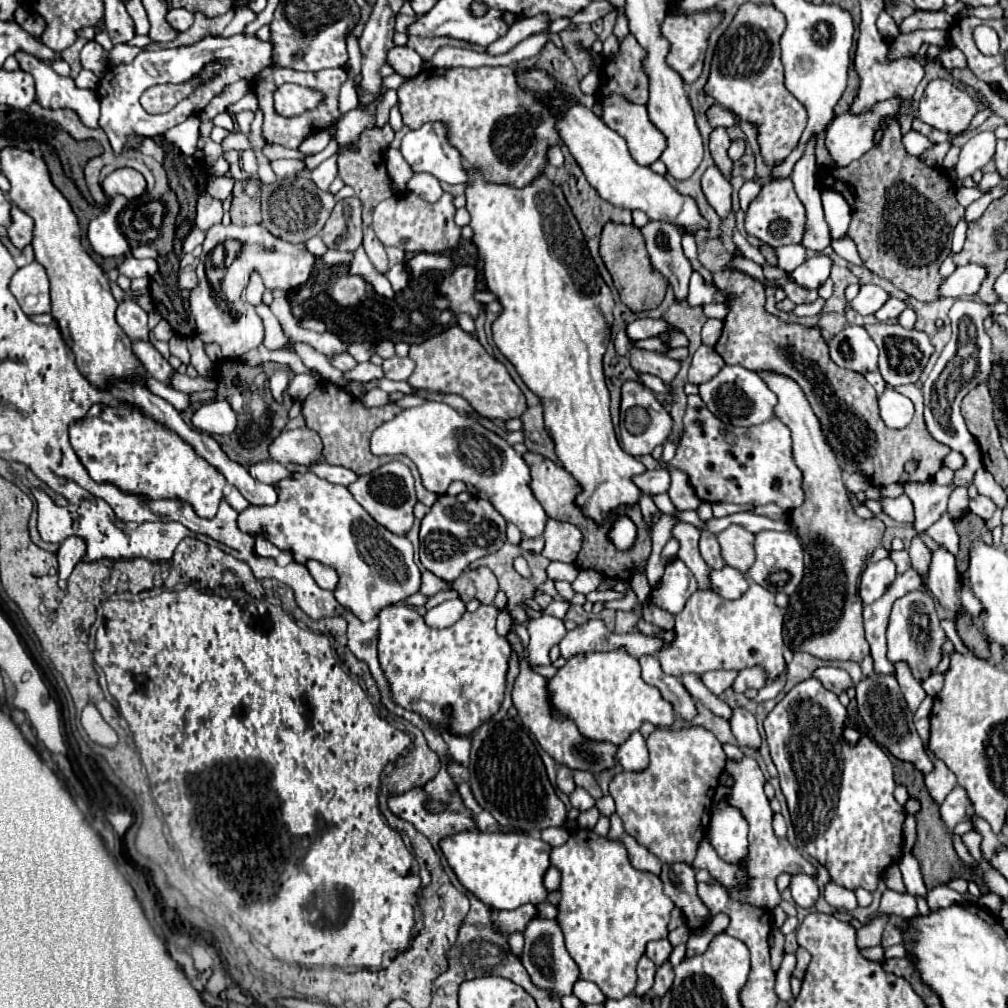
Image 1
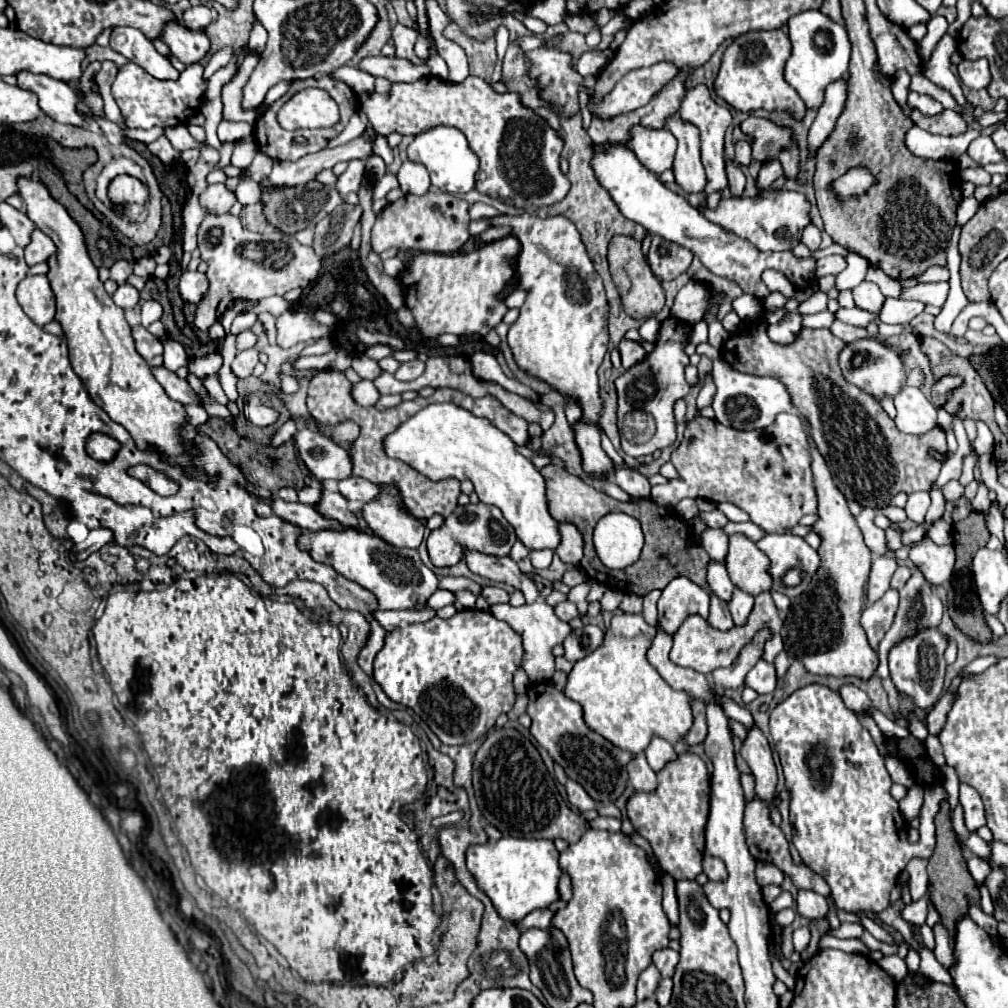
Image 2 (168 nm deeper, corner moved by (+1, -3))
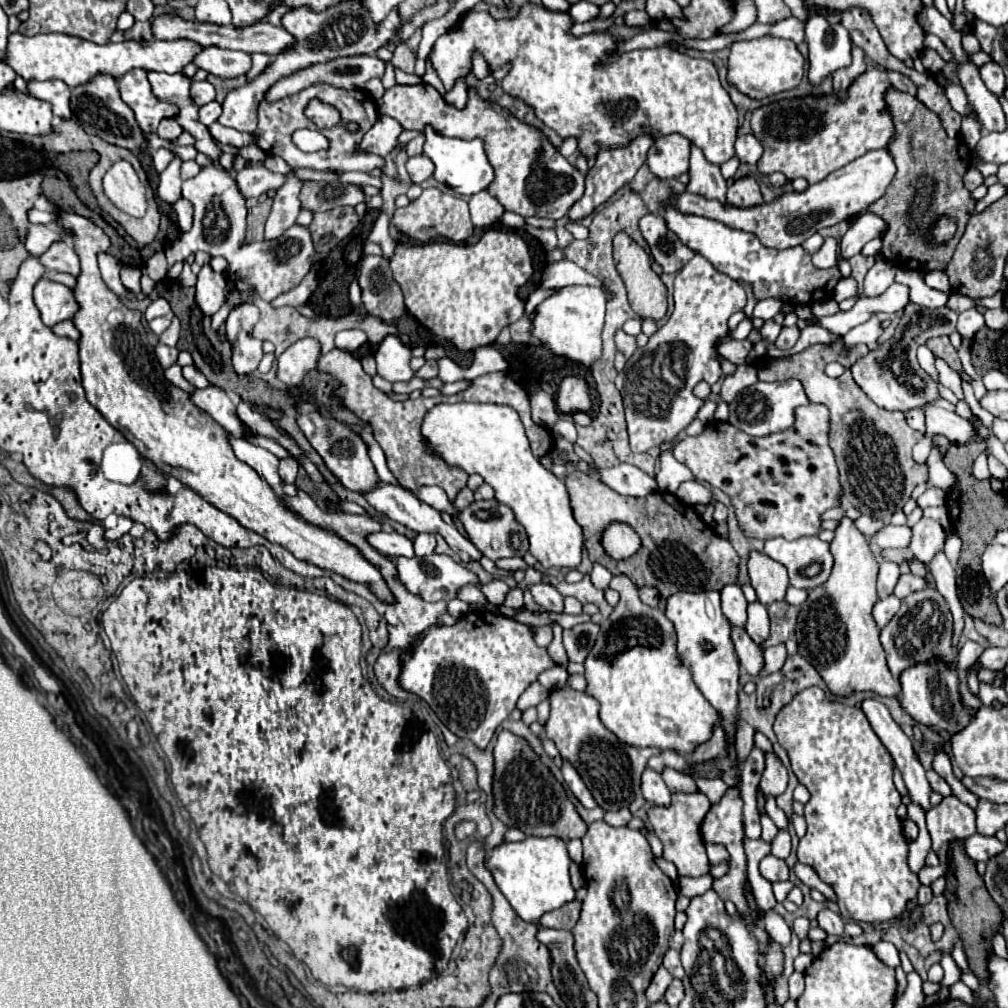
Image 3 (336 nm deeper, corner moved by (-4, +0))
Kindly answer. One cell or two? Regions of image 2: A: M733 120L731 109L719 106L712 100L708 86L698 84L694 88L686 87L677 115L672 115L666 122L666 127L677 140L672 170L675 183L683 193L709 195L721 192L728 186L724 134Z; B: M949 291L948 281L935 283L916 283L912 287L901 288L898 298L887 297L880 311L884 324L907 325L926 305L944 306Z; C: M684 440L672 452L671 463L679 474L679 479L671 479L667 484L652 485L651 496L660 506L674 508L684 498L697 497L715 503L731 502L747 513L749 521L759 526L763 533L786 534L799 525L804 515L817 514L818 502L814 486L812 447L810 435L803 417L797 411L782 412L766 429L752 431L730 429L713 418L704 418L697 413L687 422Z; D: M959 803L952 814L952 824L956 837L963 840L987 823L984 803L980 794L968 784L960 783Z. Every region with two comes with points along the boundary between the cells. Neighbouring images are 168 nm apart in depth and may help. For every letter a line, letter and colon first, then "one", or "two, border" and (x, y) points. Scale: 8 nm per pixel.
A: two, border (678, 114), (681, 119), (693, 125), (698, 131), (700, 161), (706, 176), (705, 192)
B: two, border (897, 298), (918, 300), (927, 304)
C: one
D: two, border (959, 802), (963, 821), (969, 832)

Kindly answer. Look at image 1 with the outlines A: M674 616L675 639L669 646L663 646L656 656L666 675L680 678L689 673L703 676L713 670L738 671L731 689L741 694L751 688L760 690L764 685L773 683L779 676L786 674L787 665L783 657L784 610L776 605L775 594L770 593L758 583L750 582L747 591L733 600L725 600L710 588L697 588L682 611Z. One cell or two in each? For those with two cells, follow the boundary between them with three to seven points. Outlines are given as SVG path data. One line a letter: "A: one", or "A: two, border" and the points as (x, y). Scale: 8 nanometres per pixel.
A: two, border (738, 671), (756, 665), (763, 672), (766, 683)

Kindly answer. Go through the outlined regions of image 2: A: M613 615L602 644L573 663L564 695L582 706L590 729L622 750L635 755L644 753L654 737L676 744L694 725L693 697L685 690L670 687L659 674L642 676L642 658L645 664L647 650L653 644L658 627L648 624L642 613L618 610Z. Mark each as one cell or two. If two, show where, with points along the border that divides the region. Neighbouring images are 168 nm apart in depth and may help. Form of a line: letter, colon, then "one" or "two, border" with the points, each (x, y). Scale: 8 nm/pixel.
A: one

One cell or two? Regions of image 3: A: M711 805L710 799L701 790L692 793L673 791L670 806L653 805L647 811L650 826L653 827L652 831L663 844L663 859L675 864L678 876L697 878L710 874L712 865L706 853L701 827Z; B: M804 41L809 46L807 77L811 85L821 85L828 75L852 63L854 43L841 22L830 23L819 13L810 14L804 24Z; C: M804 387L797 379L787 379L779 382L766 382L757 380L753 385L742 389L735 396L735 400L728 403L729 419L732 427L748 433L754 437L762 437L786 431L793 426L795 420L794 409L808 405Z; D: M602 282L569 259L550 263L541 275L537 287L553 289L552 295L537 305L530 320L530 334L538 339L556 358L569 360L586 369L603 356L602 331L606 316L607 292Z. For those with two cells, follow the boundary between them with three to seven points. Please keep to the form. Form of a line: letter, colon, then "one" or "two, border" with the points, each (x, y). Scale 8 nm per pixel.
A: one
B: one
C: one
D: two, border (600, 286), (574, 283), (554, 290)

